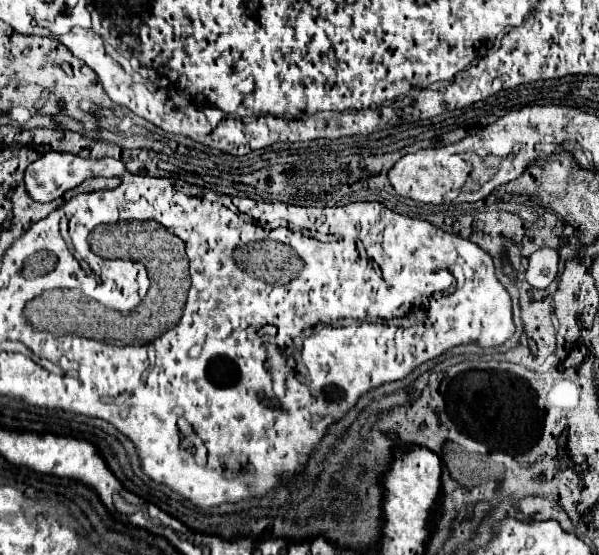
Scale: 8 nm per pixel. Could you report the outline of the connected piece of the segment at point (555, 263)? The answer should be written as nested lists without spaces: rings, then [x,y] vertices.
[[[539,249],[529,257],[529,267],[525,273],[521,273],[521,279],[525,279],[531,287],[545,289],[555,277],[559,267],[559,255],[555,249]]]

